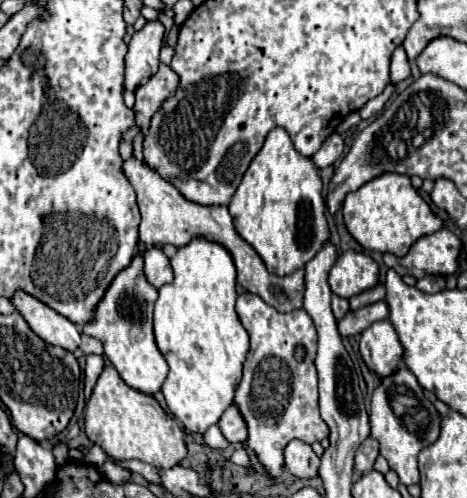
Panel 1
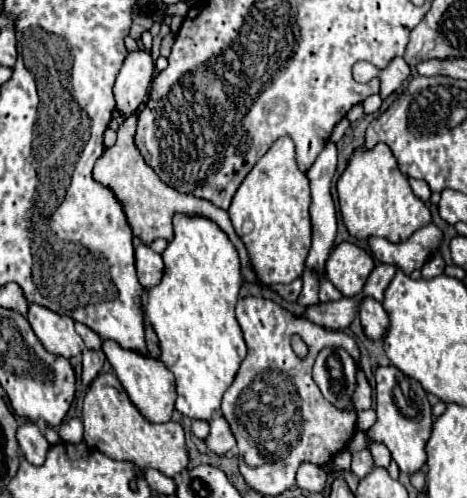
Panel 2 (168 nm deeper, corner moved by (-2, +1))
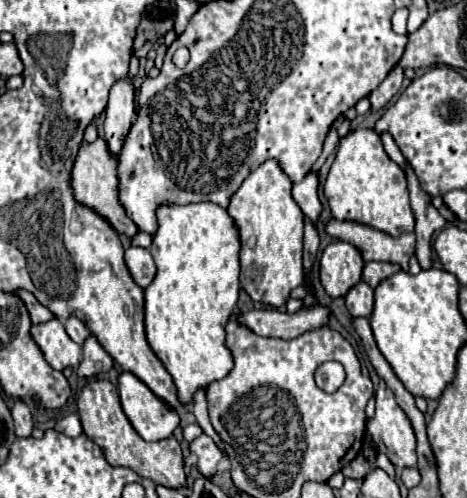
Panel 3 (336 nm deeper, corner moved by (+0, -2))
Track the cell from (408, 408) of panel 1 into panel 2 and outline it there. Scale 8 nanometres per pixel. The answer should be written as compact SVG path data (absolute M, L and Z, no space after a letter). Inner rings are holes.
M394 365L380 367L376 371L376 413L378 419L374 427L370 427L366 433L354 435L354 447L358 443L356 449L364 449L368 445L368 439L384 443L390 449L392 459L398 463L400 471L408 475L420 471L426 461L424 447L430 439L430 429L432 429L432 411L422 385L416 379L406 377Z

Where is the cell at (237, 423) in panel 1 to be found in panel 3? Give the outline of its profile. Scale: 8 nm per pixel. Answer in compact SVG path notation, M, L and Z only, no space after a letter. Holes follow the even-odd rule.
M202 434L194 442L190 442L190 452L194 452L198 456L196 466L202 472L202 476L210 478L216 472L216 464L222 458L222 450L214 444L214 440L208 434Z

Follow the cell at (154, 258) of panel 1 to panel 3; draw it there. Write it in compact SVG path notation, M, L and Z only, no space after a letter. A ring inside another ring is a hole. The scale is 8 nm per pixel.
M130 246L126 250L124 258L126 258L126 266L128 266L130 274L132 274L132 280L138 286L146 288L154 280L154 276L156 276L156 264L152 260L152 254L146 248Z

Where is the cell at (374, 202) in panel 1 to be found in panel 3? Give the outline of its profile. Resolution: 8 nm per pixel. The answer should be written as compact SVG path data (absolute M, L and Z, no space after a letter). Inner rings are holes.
M354 130L340 140L336 160L328 172L324 184L324 196L332 208L332 214L340 222L358 222L372 226L390 236L400 232L414 232L414 212L410 206L410 194L404 172L388 158L382 140L374 130Z

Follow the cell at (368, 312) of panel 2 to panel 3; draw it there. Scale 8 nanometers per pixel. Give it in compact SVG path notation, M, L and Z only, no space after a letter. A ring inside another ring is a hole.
M360 282L346 294L346 308L354 318L370 318L374 310L374 290L366 282Z

